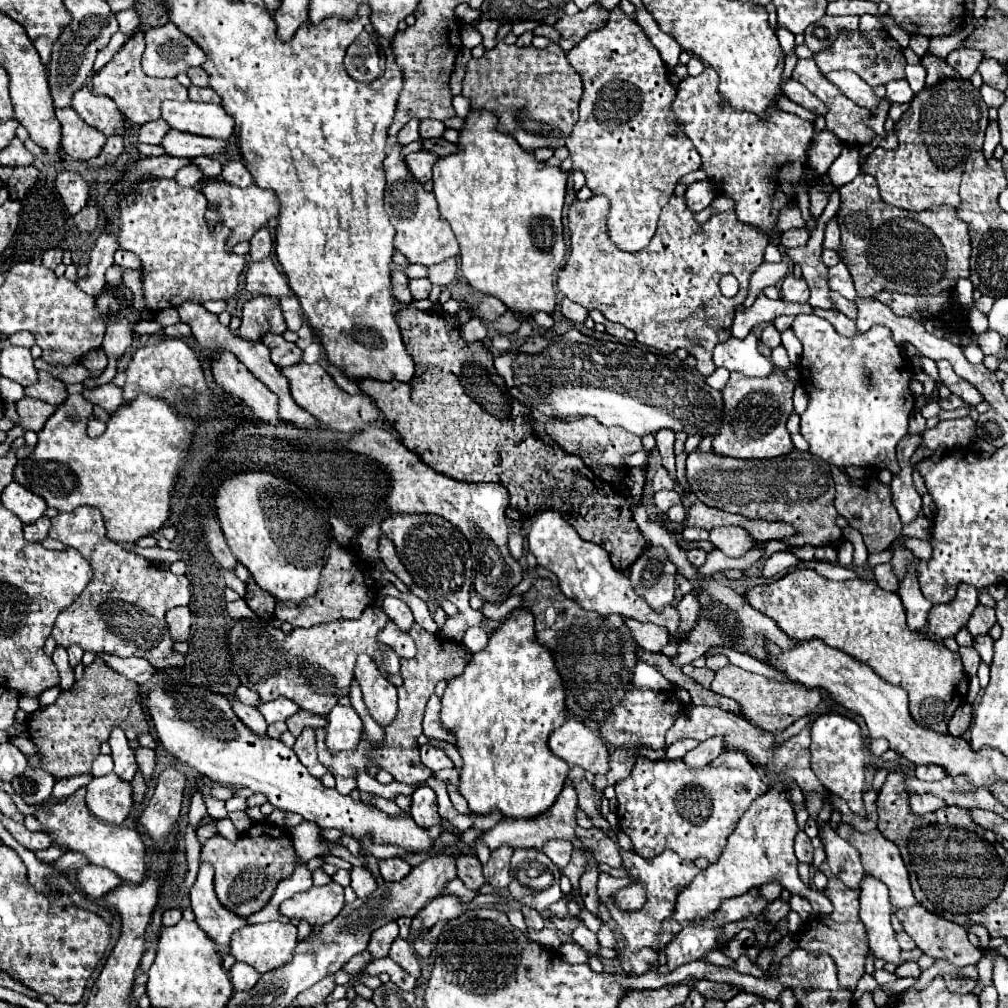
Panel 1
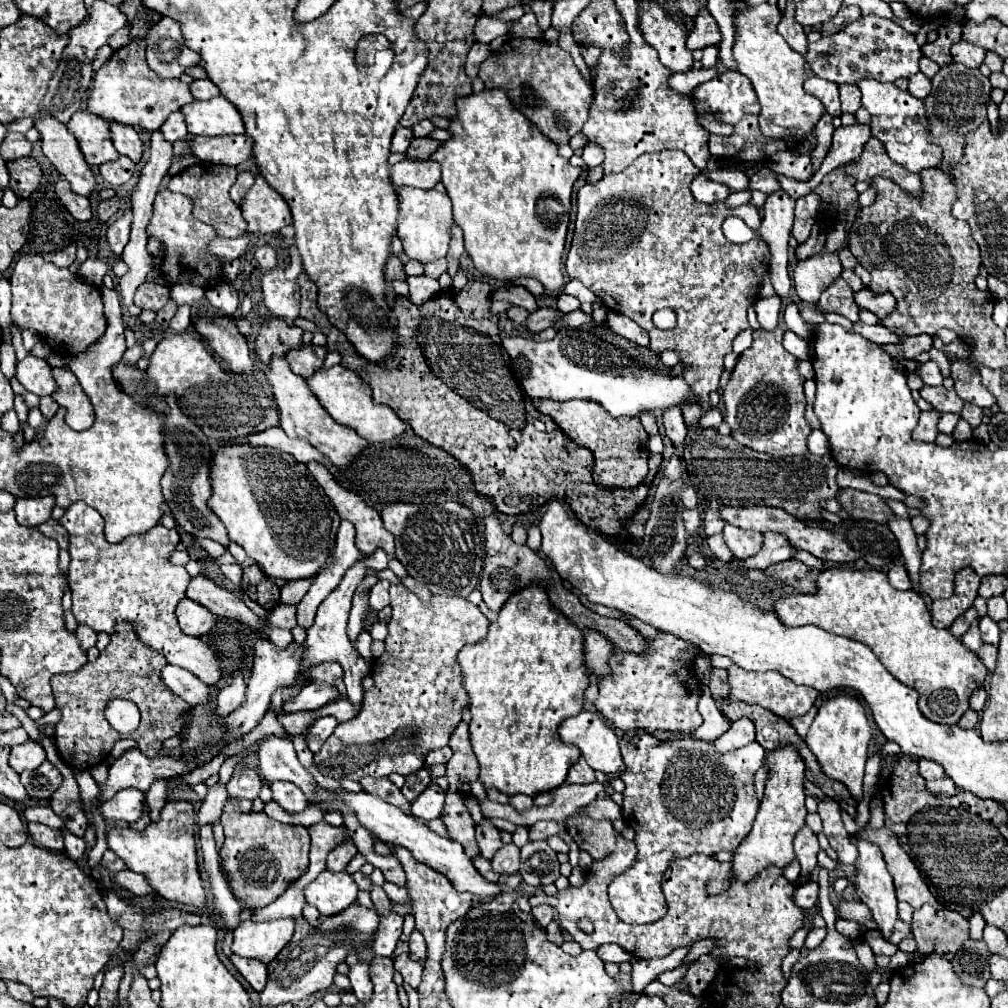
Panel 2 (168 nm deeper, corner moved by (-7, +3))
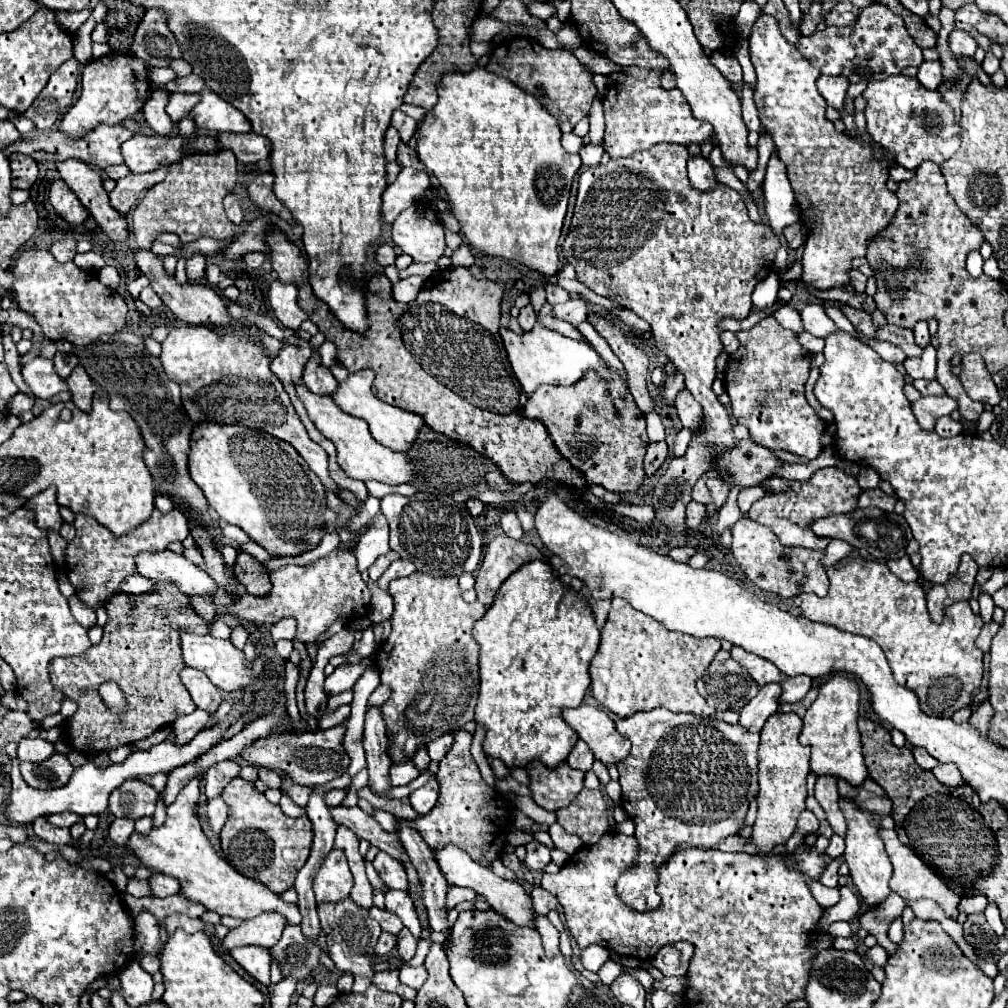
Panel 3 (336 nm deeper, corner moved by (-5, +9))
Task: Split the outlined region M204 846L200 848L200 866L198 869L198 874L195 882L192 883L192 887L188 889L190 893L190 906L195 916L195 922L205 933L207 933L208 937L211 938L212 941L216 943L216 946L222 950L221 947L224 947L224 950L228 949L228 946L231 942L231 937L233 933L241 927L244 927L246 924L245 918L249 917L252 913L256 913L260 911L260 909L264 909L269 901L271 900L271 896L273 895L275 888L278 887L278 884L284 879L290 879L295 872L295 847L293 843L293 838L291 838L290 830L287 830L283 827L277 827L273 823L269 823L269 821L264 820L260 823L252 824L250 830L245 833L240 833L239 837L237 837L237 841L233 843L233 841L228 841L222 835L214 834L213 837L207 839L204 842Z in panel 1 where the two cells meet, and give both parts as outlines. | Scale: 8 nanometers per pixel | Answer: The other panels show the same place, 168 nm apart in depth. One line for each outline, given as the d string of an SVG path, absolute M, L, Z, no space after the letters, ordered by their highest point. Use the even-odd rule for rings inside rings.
M267 820L252 824L250 830L240 833L234 843L214 834L204 844L200 848L200 862L208 861L213 865L217 898L224 907L242 918L264 909L278 884L290 879L296 869L296 852L290 830Z
M200 862L196 880L188 891L195 922L219 949L224 947L227 950L233 933L244 927L246 921L220 903L215 893L214 868L211 863Z

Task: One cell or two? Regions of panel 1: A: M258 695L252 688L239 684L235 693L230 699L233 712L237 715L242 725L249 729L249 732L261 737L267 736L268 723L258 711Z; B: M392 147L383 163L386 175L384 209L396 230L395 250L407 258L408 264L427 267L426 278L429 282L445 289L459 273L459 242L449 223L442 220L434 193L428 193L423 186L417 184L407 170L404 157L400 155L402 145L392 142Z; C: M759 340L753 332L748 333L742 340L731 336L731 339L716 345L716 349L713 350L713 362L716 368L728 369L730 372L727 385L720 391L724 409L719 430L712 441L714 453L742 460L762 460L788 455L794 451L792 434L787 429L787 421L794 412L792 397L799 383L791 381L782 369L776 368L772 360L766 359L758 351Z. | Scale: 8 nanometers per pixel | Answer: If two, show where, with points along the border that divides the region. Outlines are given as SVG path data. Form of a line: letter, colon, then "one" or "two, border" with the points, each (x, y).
A: two, border (232, 698), (243, 704), (257, 706)
B: two, border (456, 257), (449, 257), (428, 268)
C: two, border (776, 368), (764, 376), (750, 376), (737, 371), (730, 372)

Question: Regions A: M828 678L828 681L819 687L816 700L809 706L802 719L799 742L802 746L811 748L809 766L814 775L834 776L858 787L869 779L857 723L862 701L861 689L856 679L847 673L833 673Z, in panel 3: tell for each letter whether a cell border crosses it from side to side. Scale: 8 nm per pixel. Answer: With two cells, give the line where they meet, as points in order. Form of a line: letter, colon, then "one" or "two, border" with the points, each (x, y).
A: one

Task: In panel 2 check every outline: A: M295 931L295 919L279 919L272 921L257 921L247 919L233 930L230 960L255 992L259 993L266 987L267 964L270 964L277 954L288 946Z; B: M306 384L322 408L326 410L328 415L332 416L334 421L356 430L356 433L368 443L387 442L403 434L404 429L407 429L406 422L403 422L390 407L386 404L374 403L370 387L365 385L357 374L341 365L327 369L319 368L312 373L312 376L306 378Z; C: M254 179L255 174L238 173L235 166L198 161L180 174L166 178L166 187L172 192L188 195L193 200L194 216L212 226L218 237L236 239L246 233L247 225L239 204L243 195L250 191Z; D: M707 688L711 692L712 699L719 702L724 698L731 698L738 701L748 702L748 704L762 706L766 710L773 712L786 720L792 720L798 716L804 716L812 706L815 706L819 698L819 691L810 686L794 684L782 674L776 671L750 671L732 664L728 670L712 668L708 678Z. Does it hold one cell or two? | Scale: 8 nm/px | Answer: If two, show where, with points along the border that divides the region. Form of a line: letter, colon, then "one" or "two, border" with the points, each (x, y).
A: two, border (233, 954), (258, 959), (266, 965)
B: one
C: two, border (238, 173), (228, 190), (229, 196), (238, 205)
D: two, border (727, 670), (726, 680), (729, 697)

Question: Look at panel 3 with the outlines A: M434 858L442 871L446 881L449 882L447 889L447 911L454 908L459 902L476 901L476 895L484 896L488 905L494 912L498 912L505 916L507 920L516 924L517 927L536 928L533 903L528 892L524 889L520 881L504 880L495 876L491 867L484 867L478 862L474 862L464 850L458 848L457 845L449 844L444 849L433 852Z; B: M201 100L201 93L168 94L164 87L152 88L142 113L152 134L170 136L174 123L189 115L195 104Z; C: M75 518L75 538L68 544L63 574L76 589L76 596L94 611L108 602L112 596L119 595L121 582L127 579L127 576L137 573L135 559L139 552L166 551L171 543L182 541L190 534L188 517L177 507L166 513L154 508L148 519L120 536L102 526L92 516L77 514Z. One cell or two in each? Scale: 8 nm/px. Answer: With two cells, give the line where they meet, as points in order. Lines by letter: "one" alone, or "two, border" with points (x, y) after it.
A: two, border (450, 886), (469, 887), (476, 894)
B: two, border (169, 94), (164, 108), (167, 115), (174, 122)
C: one

